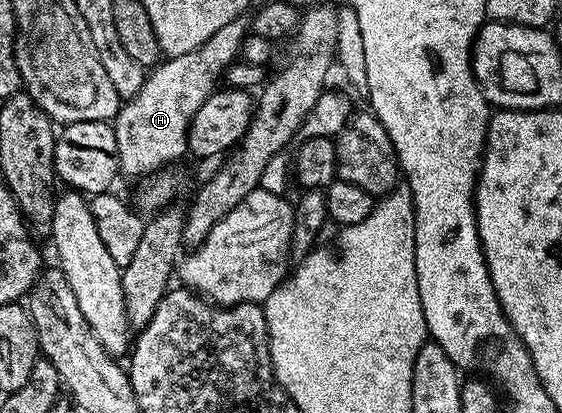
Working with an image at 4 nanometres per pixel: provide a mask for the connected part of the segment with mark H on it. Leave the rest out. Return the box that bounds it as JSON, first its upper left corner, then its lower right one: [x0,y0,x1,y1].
[113,16,249,177]

